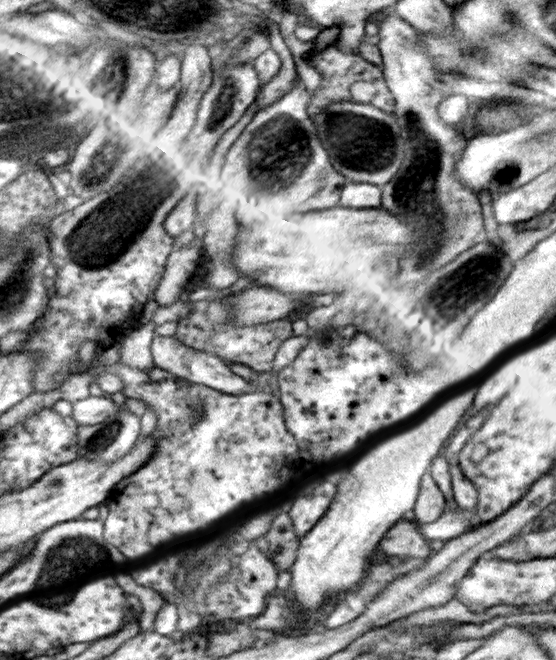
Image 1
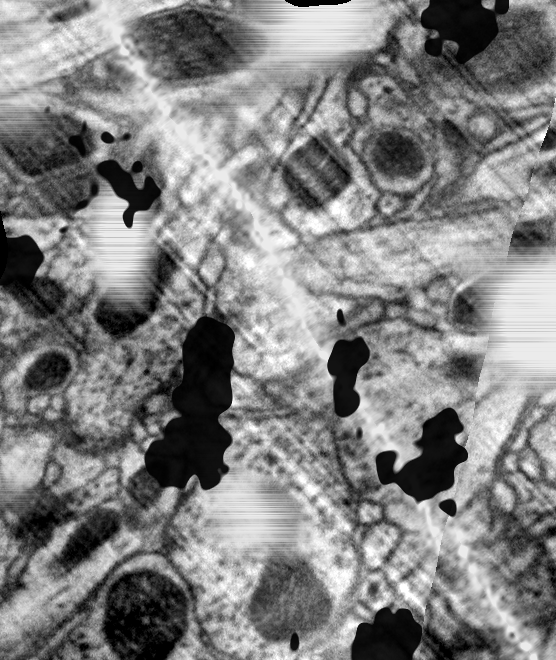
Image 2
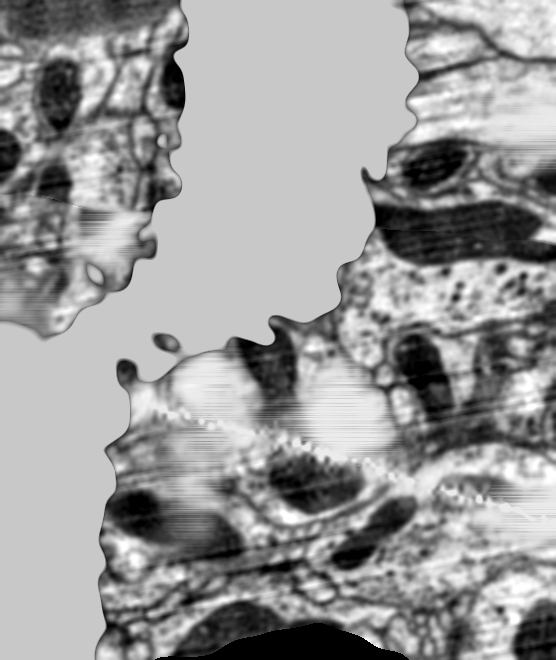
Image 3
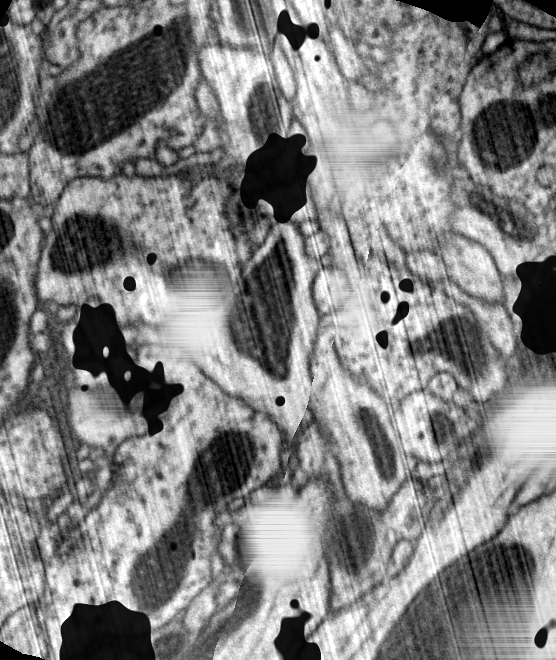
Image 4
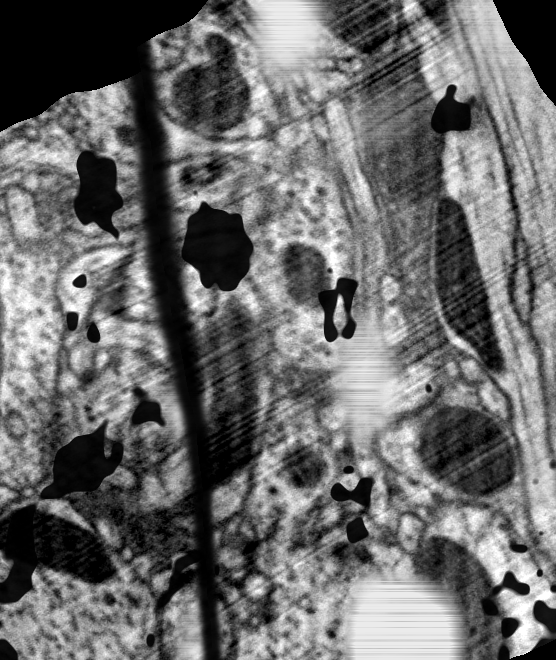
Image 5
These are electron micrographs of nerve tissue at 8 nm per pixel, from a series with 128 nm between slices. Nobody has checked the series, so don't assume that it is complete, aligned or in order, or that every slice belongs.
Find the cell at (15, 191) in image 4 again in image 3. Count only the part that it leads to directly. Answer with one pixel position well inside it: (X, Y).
(315, 587)

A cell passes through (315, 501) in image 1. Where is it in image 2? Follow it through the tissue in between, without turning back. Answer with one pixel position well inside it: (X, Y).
(412, 549)

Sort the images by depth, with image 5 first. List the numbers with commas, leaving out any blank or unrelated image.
5, 4, 3, 2, 1

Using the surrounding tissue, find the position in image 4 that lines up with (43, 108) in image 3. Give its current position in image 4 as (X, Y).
(519, 206)

